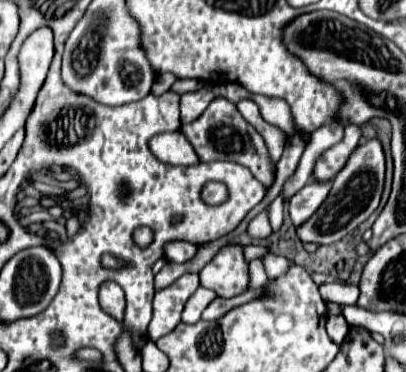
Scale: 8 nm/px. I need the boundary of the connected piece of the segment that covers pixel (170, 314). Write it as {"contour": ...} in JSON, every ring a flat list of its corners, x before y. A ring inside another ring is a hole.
{"contour":[[184,273,170,287,154,295,152,321,148,325,150,341,158,341,162,335,168,335,180,323,180,313,184,309,184,303,198,287,200,287,198,273]]}

